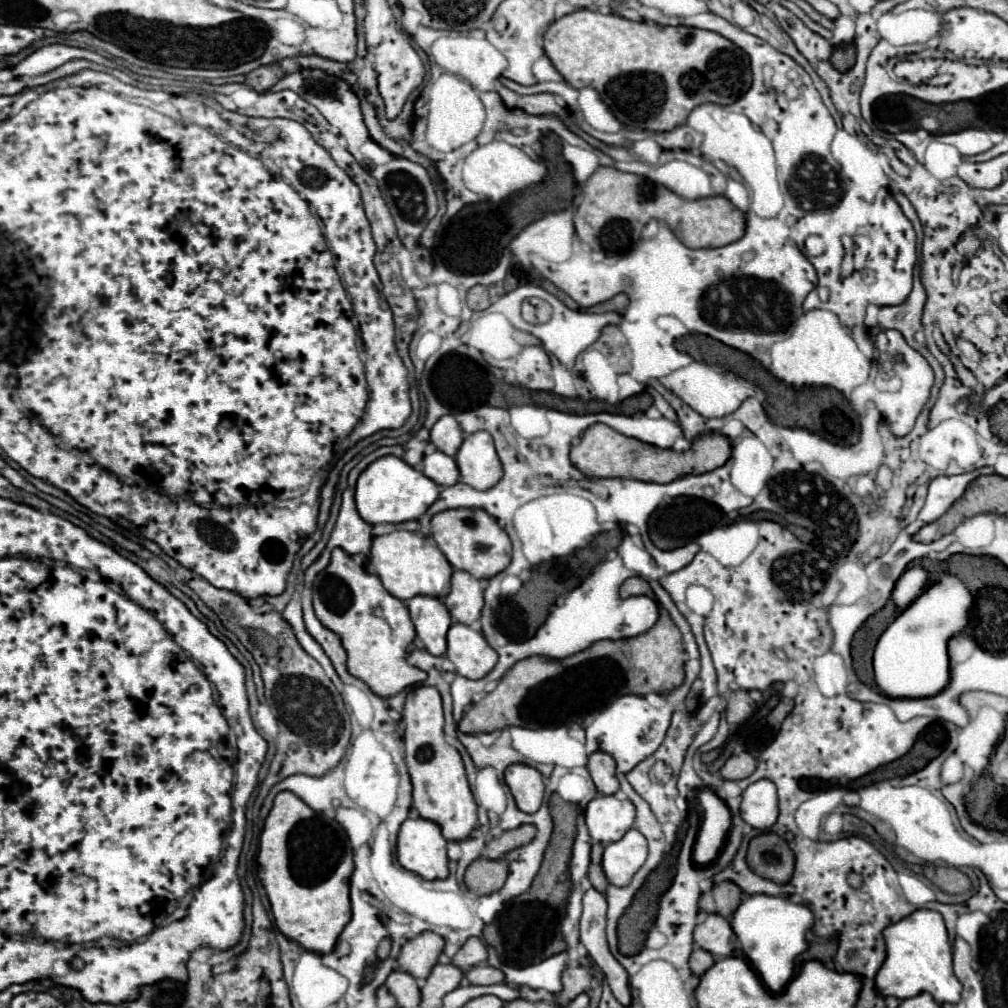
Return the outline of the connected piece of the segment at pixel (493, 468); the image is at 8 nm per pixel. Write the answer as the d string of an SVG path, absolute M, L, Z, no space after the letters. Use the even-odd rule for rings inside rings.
M486 431L468 435L456 455L462 481L474 489L490 489L502 479L500 459L496 455L492 437Z

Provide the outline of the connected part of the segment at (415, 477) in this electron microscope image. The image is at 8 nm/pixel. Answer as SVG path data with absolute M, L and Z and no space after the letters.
M386 455L376 459L374 463L370 463L358 477L356 483L356 509L358 515L370 523L404 523L404 521L412 521L418 519L420 515L426 513L426 509L438 499L440 495L440 487L436 483L432 483L432 479L428 479L422 471L410 467L408 463L404 463L402 459L394 457L394 455Z

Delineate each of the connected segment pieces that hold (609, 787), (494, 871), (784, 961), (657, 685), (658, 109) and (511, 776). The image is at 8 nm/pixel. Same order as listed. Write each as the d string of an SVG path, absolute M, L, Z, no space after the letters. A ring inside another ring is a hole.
M604 751L592 753L588 757L588 771L590 771L592 781L600 795L614 795L618 791L616 763L608 753L604 753Z
M476 859L466 869L464 885L476 895L488 895L502 889L502 885L506 883L506 877L508 877L506 859L498 859L498 861Z
M750 895L736 909L730 925L742 945L742 951L762 977L764 985L772 993L782 993L794 977L796 957L810 947L810 935L814 927L814 915L810 907L804 903L792 903L786 897Z
M660 617L652 629L632 639L600 641L566 657L528 657L518 661L482 701L472 705L458 723L462 733L490 733L504 727L560 727L580 723L588 713L602 709L620 695L668 693L684 683L684 645L670 617Z
M578 9L554 21L544 33L544 53L566 83L576 89L596 89L600 99L626 129L672 131L674 127L686 123L690 111L700 103L730 105L742 97L752 83L748 55L714 31L636 23L618 15L604 15L600 11Z
M516 763L504 771L504 781L510 787L516 805L524 813L536 813L544 795L544 779L534 767Z

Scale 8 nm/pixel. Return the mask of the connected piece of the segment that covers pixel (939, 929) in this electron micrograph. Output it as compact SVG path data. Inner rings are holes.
M918 909L908 919L892 923L884 929L886 939L886 961L876 973L876 993L880 997L910 999L920 993L930 993L936 1003L958 1003L960 1001L960 981L952 971L952 949L944 919L938 911Z

